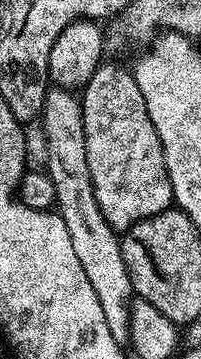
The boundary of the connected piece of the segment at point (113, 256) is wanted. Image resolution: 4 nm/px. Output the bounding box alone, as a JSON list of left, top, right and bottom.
[41,88,131,343]

